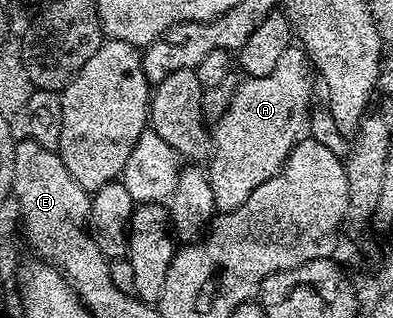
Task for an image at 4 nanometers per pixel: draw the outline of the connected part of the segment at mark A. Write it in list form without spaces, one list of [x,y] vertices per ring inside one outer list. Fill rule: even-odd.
[[[289,47],[282,51],[278,67],[274,67],[270,75],[248,77],[237,84],[228,109],[215,122],[210,133],[214,148],[206,172],[219,212],[229,213],[242,207],[242,203],[246,203],[246,199],[266,183],[266,179],[284,166],[293,145],[302,136],[300,128],[312,105],[312,81],[308,73],[310,62],[304,50]]]

